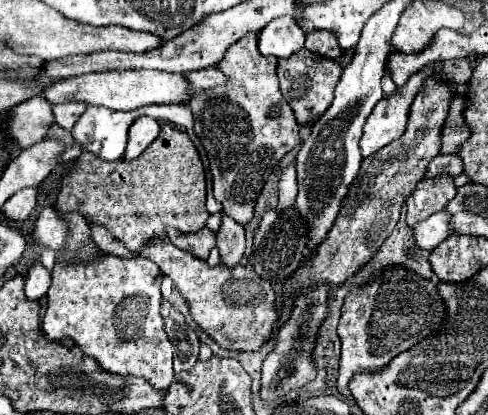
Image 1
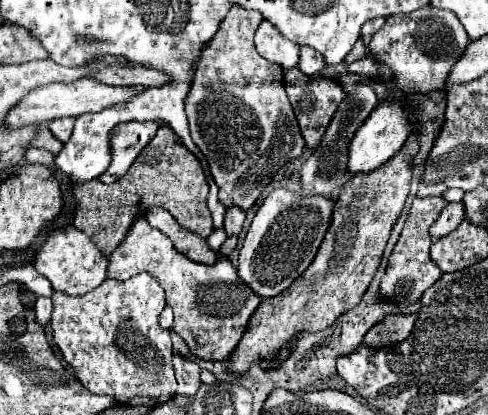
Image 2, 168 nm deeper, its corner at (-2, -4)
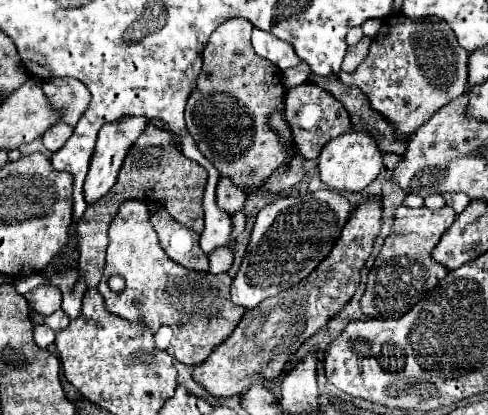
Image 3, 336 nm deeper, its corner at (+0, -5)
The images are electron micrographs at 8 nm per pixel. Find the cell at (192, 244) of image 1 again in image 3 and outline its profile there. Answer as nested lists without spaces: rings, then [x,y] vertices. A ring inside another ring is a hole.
[[[166,209],[150,215],[150,223],[158,233],[160,247],[174,263],[194,271],[208,271],[208,257],[198,247],[198,233],[174,221]]]

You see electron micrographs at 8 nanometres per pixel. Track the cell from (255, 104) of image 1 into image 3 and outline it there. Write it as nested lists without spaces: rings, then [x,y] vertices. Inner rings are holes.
[[[228,19],[222,23],[210,37],[208,47],[202,55],[202,71],[198,75],[198,85],[192,91],[186,105],[186,127],[188,133],[198,143],[198,149],[216,165],[220,175],[230,177],[240,189],[254,189],[284,163],[286,147],[278,141],[276,133],[268,125],[268,117],[272,109],[284,107],[284,87],[282,87],[282,71],[268,63],[268,59],[260,59],[250,45],[252,23],[246,19]]]

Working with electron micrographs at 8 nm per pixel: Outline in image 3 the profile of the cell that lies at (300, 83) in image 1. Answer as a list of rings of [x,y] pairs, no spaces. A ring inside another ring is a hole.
[[[304,83],[296,89],[290,89],[286,93],[286,101],[284,101],[284,115],[292,127],[292,137],[296,143],[296,149],[306,157],[306,159],[316,159],[322,151],[322,147],[342,135],[348,133],[352,129],[350,125],[350,117],[346,113],[346,109],[342,107],[340,101],[336,101],[328,91],[316,87],[314,83]]]

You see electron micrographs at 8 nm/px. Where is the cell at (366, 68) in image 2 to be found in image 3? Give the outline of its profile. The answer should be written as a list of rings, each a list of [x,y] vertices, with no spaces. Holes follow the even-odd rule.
[[[390,15],[370,45],[370,53],[356,73],[338,73],[344,85],[356,85],[368,97],[370,107],[378,111],[396,131],[398,139],[410,139],[440,107],[460,97],[468,89],[468,53],[458,45],[452,29],[444,21],[412,21],[402,15]]]

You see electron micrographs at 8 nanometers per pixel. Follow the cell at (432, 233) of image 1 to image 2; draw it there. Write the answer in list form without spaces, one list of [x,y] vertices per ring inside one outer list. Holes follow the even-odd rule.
[[[454,202],[454,204],[448,204],[440,218],[430,226],[430,236],[432,240],[440,240],[442,236],[448,236],[450,232],[454,232],[460,222],[464,220],[464,204],[462,202]]]

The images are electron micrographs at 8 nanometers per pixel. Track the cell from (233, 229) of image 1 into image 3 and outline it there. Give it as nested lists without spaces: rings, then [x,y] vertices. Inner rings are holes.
[[[220,177],[218,189],[216,189],[216,199],[218,199],[220,209],[224,209],[226,213],[232,215],[232,213],[236,213],[238,209],[244,207],[246,193],[240,191],[240,187],[236,187],[236,185],[232,183],[232,179]]]

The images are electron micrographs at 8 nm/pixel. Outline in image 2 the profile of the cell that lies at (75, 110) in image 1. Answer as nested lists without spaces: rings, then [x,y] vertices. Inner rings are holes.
[[[60,118],[60,120],[54,120],[54,122],[48,122],[48,128],[52,130],[52,134],[60,142],[68,142],[68,138],[72,134],[72,128],[74,128],[74,120],[76,118]]]

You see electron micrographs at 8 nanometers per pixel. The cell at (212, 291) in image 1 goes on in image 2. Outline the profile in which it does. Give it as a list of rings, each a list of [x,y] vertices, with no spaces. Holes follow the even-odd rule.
[[[140,216],[122,246],[112,252],[108,278],[128,280],[144,270],[162,282],[166,290],[166,304],[174,310],[174,328],[188,342],[190,350],[204,360],[228,360],[246,332],[246,324],[254,310],[262,302],[250,286],[238,280],[238,272],[230,260],[220,258],[212,266],[192,262],[172,246],[166,234],[152,228],[146,218]]]

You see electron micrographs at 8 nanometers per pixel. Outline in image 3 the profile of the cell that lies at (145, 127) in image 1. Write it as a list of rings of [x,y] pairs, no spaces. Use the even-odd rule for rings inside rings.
[[[128,117],[128,119],[118,119],[114,123],[106,123],[100,129],[96,151],[94,151],[94,157],[90,163],[90,171],[88,171],[86,181],[84,181],[84,199],[88,205],[96,203],[112,189],[112,185],[116,183],[116,177],[118,177],[118,171],[124,163],[124,155],[128,153],[128,149],[136,141],[136,137],[146,129],[146,125],[148,125],[148,121],[144,117]]]

